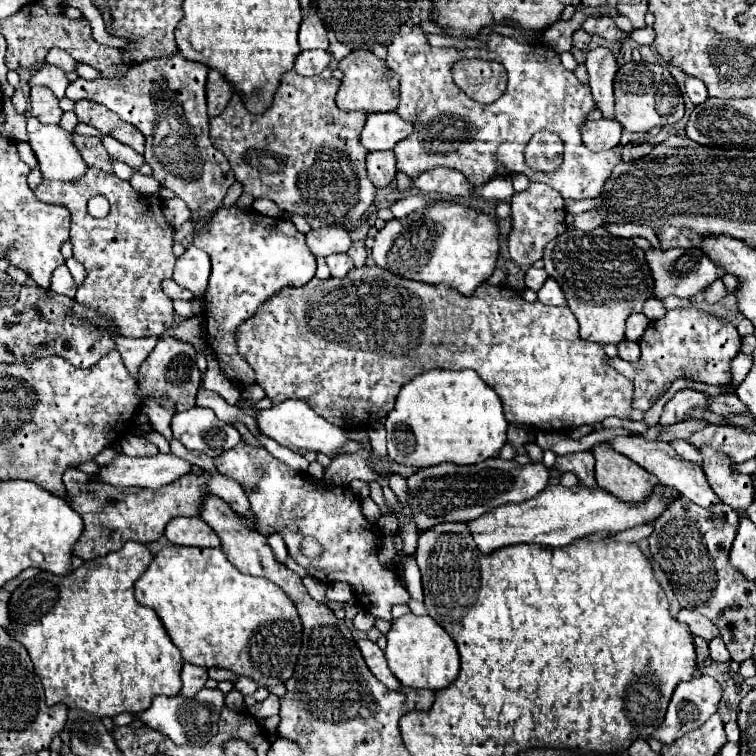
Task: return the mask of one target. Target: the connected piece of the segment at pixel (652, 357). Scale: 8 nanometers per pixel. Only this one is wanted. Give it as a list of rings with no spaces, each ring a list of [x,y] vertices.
[[[690,305],[686,309],[672,309],[664,319],[652,321],[638,345],[642,355],[636,363],[614,361],[614,367],[634,383],[632,407],[644,413],[680,377],[706,385],[728,385],[732,379],[730,361],[740,351],[740,335],[728,321],[704,315],[700,309]]]

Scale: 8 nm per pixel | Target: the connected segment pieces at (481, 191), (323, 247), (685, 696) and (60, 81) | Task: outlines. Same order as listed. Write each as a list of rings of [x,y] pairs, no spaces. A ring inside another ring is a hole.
[[[494,177],[490,183],[476,187],[476,193],[480,199],[494,199],[494,201],[507,201],[516,191],[508,177]],[[508,191],[508,193],[506,193]]]
[[[320,227],[310,229],[306,243],[316,257],[326,257],[332,253],[346,253],[352,245],[352,239],[344,227]]]
[[[700,675],[692,681],[680,683],[670,699],[664,725],[656,731],[656,739],[672,743],[684,733],[704,725],[712,713],[718,711],[722,687],[714,677]]]
[[[44,63],[44,65],[32,75],[32,79],[28,81],[30,87],[34,87],[34,85],[44,85],[44,87],[52,89],[52,93],[54,93],[58,99],[64,97],[64,91],[66,91],[68,83],[70,83],[70,81],[66,79],[66,73],[60,71],[58,67],[48,65],[48,63]]]

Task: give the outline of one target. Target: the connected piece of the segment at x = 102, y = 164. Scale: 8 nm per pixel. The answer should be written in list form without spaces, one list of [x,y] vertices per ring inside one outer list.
[[[74,135],[74,145],[80,149],[84,161],[104,173],[112,173],[112,165],[110,165],[110,155],[104,149],[102,141],[98,137],[82,137],[82,135]]]

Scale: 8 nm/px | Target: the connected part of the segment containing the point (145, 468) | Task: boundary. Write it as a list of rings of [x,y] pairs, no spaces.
[[[118,453],[112,463],[100,467],[98,477],[114,487],[164,487],[184,473],[190,473],[190,463],[168,453],[154,457],[128,457]]]

